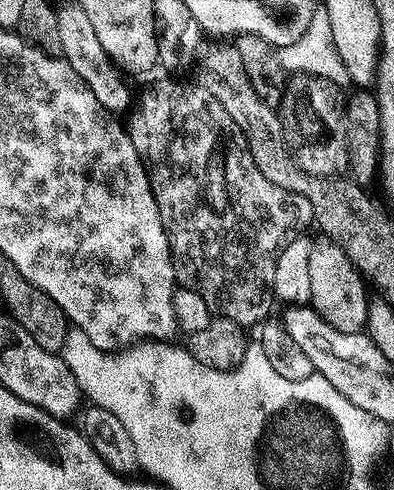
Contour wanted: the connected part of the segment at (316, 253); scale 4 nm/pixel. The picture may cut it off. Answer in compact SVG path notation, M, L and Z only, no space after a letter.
M317 238L311 249L310 275L311 307L326 322L334 325L338 333L363 332L367 325L367 311L370 302L369 284L346 251L330 238Z

